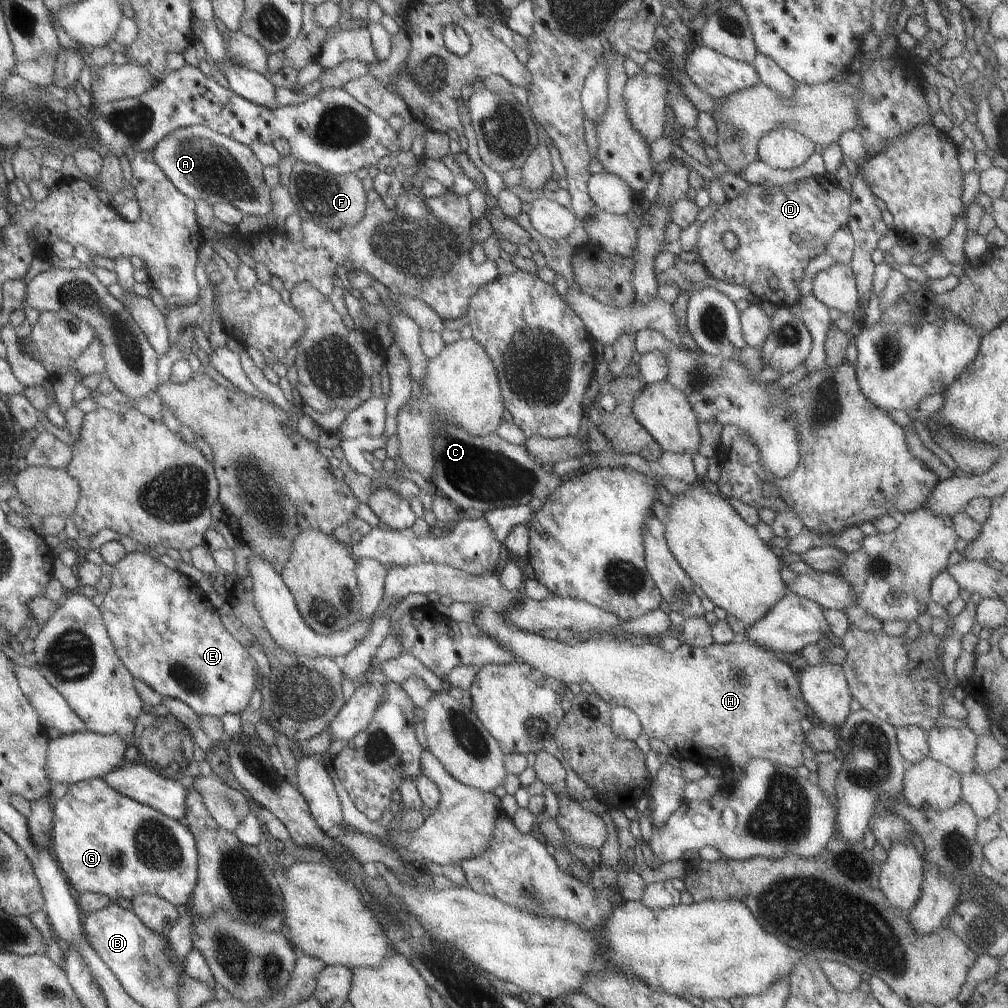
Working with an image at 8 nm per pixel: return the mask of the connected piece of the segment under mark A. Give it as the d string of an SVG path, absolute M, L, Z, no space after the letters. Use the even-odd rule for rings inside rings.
M188 125L163 136L151 153L159 171L180 194L193 201L205 200L211 205L227 202L245 216L255 216L262 221L267 219L272 223L270 189L262 178L264 167L247 146L209 128Z

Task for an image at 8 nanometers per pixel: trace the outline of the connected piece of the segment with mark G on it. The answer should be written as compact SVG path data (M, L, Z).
M102 777L75 782L61 799L56 800L49 848L67 883L78 893L103 894L112 903L119 898L131 900L135 894L151 894L177 907L186 904L195 888L197 850L185 824L119 794L107 786Z

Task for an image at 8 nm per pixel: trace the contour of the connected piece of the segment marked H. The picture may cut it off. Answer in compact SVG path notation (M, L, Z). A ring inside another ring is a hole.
M478 607L473 612L473 618L470 619L475 628L479 628L479 632L483 632L483 636L489 636L491 640L495 640L495 644L503 646L507 652L511 652L519 663L527 664L529 669L539 672L545 677L553 678L563 685L570 683L582 683L586 682L592 687L592 693L598 698L601 698L609 707L623 706L628 710L631 710L635 716L638 717L642 734L645 734L647 738L657 739L671 751L671 756L687 761L695 761L699 765L705 766L707 764L717 766L719 769L738 766L741 768L745 764L747 758L763 758L769 760L773 764L783 764L789 767L799 767L803 765L803 756L801 755L801 746L803 741L804 732L800 729L799 720L806 717L805 707L806 703L803 701L801 694L799 693L798 678L795 678L795 674L791 672L791 668L784 662L780 656L776 656L765 648L759 648L759 646L753 646L753 644L747 644L745 640L740 639L734 642L727 642L726 644L719 645L712 643L707 647L691 647L687 644L680 644L673 652L666 652L661 646L653 643L650 640L633 640L630 638L622 637L602 637L596 640L579 640L577 644L567 645L560 643L556 639L543 638L540 635L534 634L533 632L527 632L527 630L521 630L521 628L515 628L511 626L503 614L494 612L489 608Z

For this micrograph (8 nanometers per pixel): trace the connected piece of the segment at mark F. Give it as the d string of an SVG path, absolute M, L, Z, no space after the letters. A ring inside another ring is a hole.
M293 161L287 189L300 220L311 220L315 224L321 224L323 228L337 230L345 224L355 224L363 218L366 194L353 173L331 175L315 164Z

